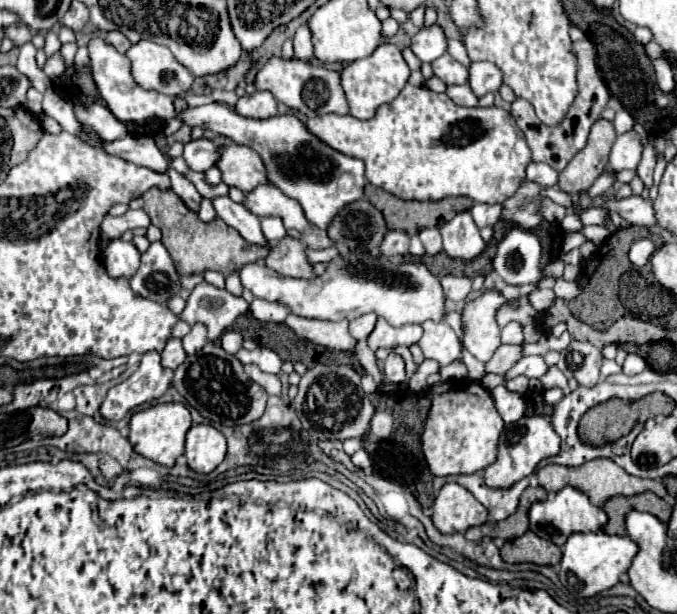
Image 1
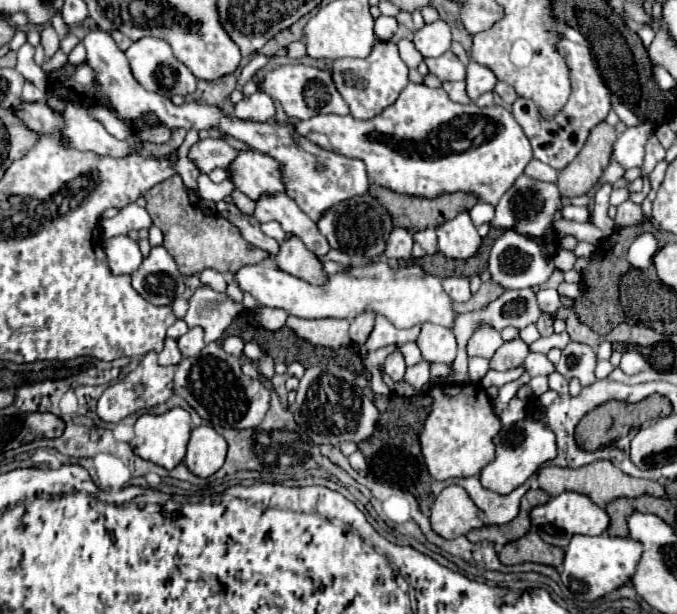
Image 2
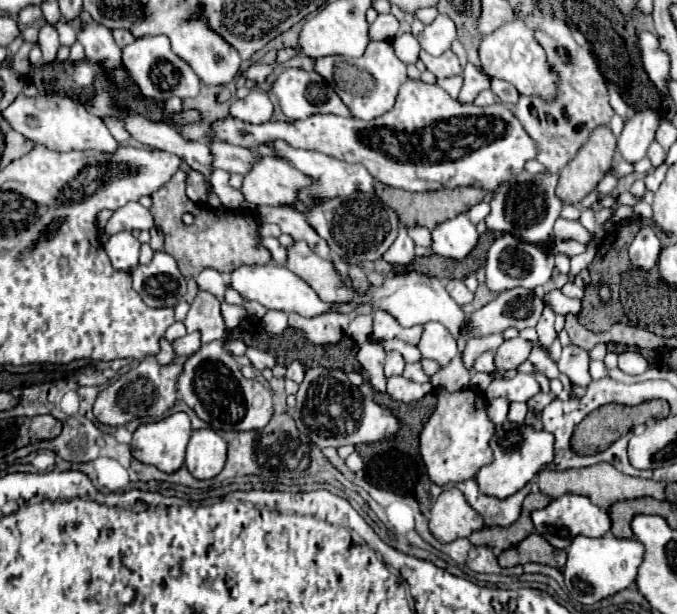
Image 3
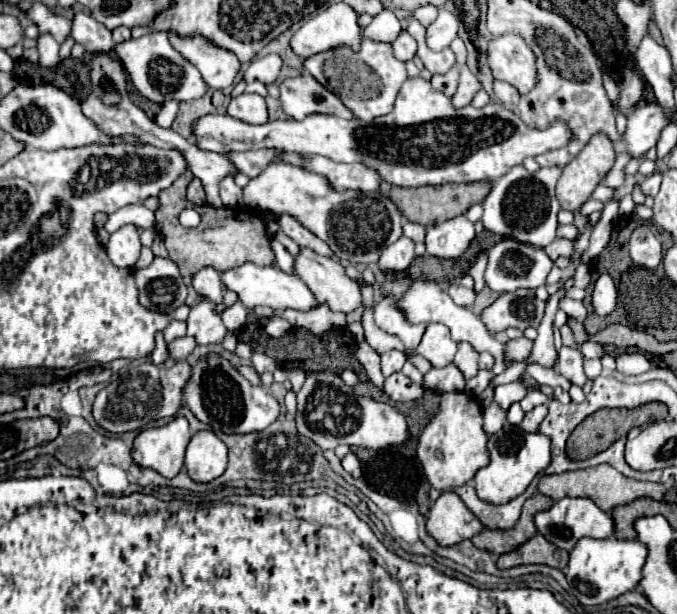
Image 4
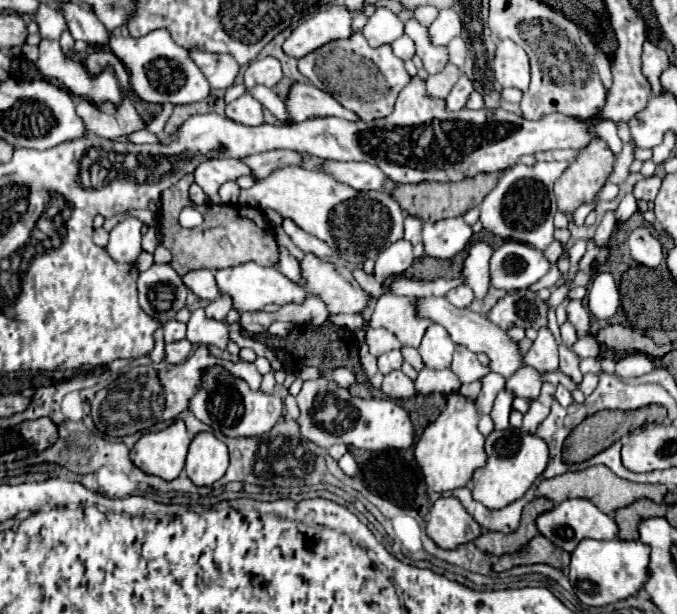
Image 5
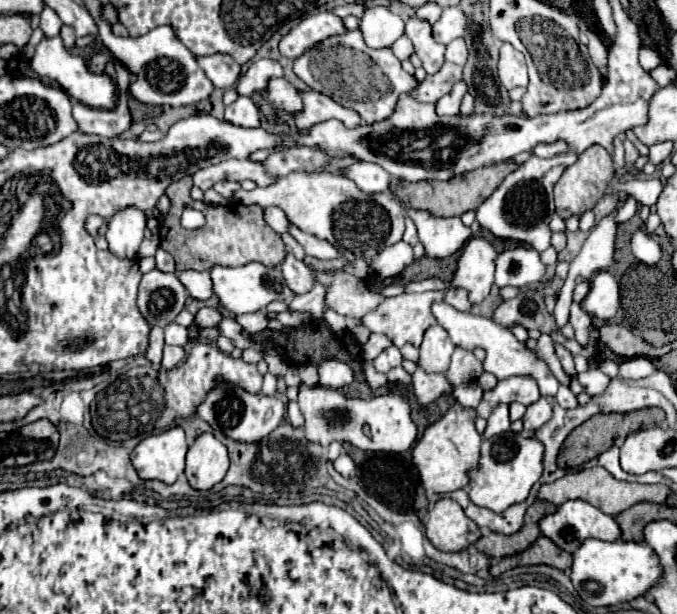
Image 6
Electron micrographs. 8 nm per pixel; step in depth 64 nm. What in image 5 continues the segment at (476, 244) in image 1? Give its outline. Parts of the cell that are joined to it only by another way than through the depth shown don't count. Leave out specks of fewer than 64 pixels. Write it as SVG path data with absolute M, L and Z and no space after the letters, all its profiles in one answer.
M448 218L438 222L426 222L422 226L424 248L428 256L434 258L452 258L466 248L472 238L472 228L464 218Z

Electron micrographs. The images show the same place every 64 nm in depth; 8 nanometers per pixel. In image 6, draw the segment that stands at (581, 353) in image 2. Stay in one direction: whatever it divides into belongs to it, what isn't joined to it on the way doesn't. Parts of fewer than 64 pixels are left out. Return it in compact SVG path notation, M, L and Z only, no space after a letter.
M556 344L556 354L558 354L560 362L562 362L564 372L576 378L576 376L578 376L578 372L576 372L576 368L574 368L574 358L572 358L572 354L570 354L562 344Z

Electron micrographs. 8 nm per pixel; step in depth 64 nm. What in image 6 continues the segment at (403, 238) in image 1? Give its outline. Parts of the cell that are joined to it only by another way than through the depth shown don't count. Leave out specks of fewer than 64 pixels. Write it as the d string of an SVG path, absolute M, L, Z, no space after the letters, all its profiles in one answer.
M396 242L388 248L384 248L372 262L372 270L382 276L382 278L394 278L398 276L410 262L414 260L412 256L412 246L406 242Z

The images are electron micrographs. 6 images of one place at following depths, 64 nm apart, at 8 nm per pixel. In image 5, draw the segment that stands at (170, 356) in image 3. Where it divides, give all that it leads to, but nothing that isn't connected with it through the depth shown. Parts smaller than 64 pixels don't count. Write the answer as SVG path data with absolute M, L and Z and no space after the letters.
M156 330L154 332L154 338L156 338L156 346L154 350L150 352L150 358L154 364L160 364L164 360L164 340L162 340L162 330Z

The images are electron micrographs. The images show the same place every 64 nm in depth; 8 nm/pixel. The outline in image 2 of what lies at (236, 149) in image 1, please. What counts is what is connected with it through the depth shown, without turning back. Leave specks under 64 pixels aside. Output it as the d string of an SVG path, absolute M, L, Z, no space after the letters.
M240 150L238 156L230 162L228 178L252 200L258 200L262 194L284 192L284 184L280 180L280 164L256 150Z

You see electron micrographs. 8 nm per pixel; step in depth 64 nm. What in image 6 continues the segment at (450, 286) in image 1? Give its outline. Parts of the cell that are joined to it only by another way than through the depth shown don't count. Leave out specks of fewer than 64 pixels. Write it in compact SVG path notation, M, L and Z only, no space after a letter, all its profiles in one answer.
M450 288L450 290L446 292L444 300L446 300L448 304L452 304L456 310L462 310L462 312L470 310L470 306L472 306L470 300L468 300L468 292L466 292L464 288Z

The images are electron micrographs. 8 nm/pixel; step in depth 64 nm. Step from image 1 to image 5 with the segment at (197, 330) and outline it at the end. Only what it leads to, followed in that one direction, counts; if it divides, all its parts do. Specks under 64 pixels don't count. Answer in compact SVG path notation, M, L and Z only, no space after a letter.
M178 340L174 344L166 344L166 362L170 362L170 364L184 362L188 358L190 350L192 350L190 340Z

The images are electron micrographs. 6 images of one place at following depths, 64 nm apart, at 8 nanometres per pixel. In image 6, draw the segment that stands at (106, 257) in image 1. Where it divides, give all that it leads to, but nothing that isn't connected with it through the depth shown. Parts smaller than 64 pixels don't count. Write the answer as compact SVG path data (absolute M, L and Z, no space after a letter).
M126 208L114 214L108 220L108 250L118 258L138 258L138 248L144 238L146 230L146 216L138 208Z

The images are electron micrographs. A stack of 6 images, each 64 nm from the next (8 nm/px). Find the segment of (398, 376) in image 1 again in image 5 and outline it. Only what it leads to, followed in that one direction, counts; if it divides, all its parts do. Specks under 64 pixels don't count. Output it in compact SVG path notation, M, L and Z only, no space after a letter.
M390 350L378 358L378 368L382 374L390 374L390 372L398 370L402 366L402 362L404 362L404 358L402 358L400 350Z

